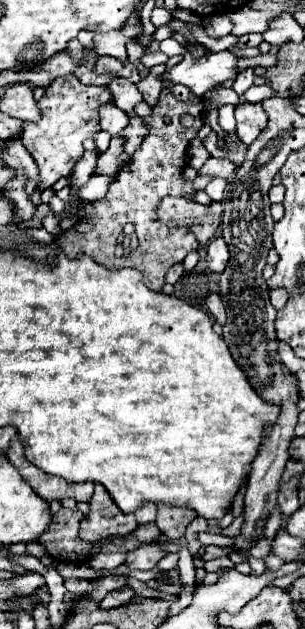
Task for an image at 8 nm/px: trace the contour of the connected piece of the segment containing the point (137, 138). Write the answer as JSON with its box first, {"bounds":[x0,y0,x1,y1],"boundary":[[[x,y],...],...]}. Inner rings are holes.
{"bounds":[120,114,148,156],"boundary":[[[131,114],[130,124],[120,132],[120,134],[126,138],[124,152],[126,152],[128,156],[132,156],[132,154],[140,148],[140,144],[142,144],[144,138],[146,138],[146,132],[148,132],[148,126],[144,126],[142,118],[136,114]]]}

